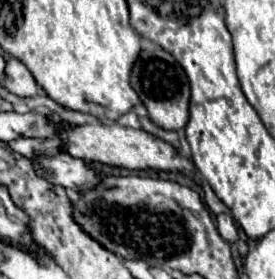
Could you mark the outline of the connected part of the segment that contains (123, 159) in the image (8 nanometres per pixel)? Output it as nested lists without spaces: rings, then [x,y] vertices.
[[[83,124],[83,126],[67,126],[61,128],[59,138],[65,142],[65,152],[69,152],[75,158],[83,158],[87,162],[103,162],[103,164],[111,164],[111,166],[123,166],[129,170],[145,170],[145,168],[155,168],[155,170],[173,170],[173,172],[185,172],[189,174],[195,182],[205,192],[205,203],[209,206],[209,210],[213,214],[231,213],[230,209],[215,196],[215,192],[209,185],[203,185],[202,182],[194,174],[195,168],[189,160],[185,160],[181,154],[177,154],[177,150],[173,146],[169,146],[167,142],[147,134],[145,130],[133,130],[133,128],[123,128],[119,124],[111,124],[111,126],[91,126],[91,124]]]

